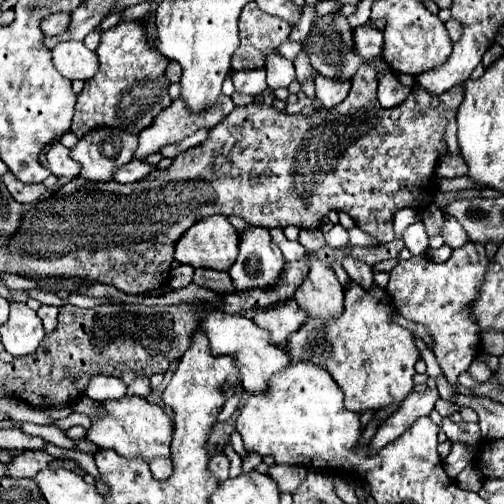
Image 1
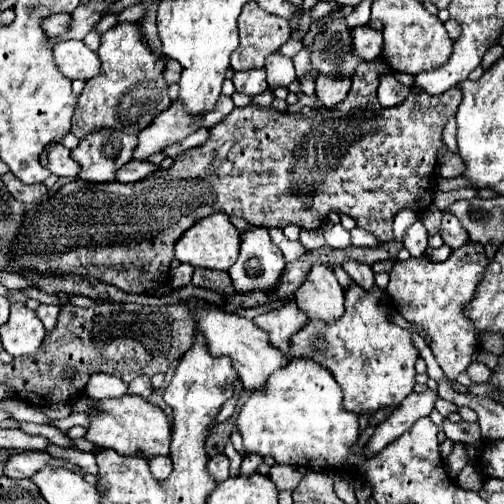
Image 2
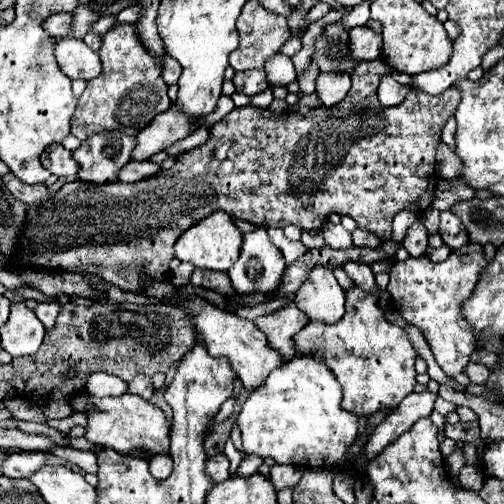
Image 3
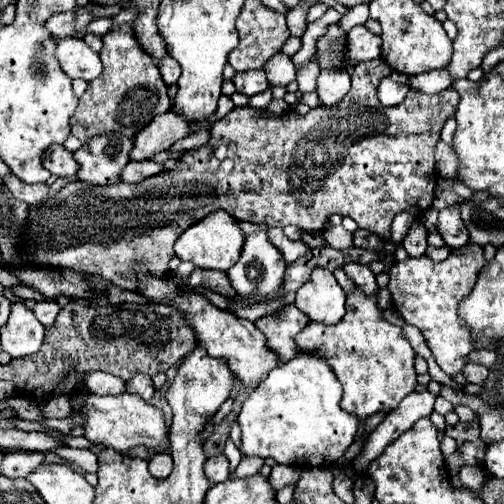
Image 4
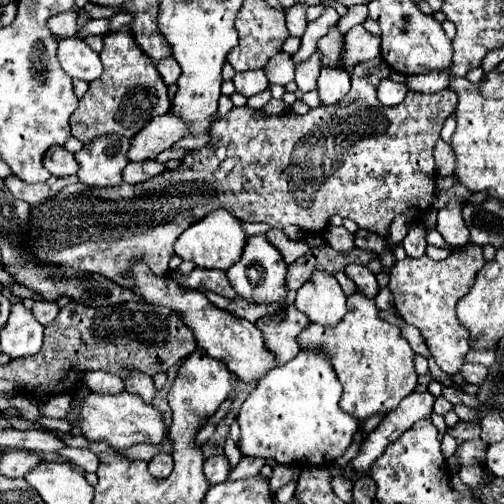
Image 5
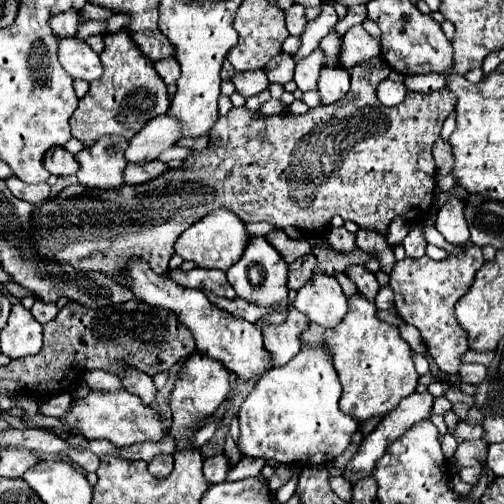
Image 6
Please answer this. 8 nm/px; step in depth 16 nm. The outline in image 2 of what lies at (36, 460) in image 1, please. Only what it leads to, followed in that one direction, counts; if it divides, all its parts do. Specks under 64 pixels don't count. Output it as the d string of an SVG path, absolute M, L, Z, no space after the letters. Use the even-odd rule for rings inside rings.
M18 452L8 456L4 462L4 476L8 478L30 478L34 472L46 466L48 462L46 452Z

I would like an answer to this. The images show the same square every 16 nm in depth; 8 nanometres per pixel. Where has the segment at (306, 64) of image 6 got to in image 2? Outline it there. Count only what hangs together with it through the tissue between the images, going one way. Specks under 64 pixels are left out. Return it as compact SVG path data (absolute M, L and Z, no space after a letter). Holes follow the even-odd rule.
M312 68L304 78L300 78L300 90L304 92L304 94L314 94L314 80L316 80L316 76L318 76L318 70L316 68Z

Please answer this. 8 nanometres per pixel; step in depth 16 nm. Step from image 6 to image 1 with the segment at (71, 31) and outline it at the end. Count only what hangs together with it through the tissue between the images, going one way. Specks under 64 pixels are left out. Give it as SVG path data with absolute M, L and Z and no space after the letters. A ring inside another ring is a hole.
M50 14L40 24L40 28L46 36L60 36L68 30L68 24L70 24L70 14Z

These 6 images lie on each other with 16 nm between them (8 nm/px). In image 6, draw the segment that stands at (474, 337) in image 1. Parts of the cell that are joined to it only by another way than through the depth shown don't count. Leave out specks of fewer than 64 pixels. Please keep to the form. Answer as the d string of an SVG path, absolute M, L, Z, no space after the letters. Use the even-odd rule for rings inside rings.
M468 244L468 252L464 252L460 260L452 260L452 256L438 262L428 256L422 256L420 260L404 258L396 262L390 274L390 284L396 296L394 304L398 314L406 324L412 324L420 330L430 356L434 358L438 368L448 374L458 372L462 364L460 356L468 350L466 332L460 328L460 324L454 318L454 304L468 292L474 274L482 264L484 264L482 250L476 248L474 244Z

